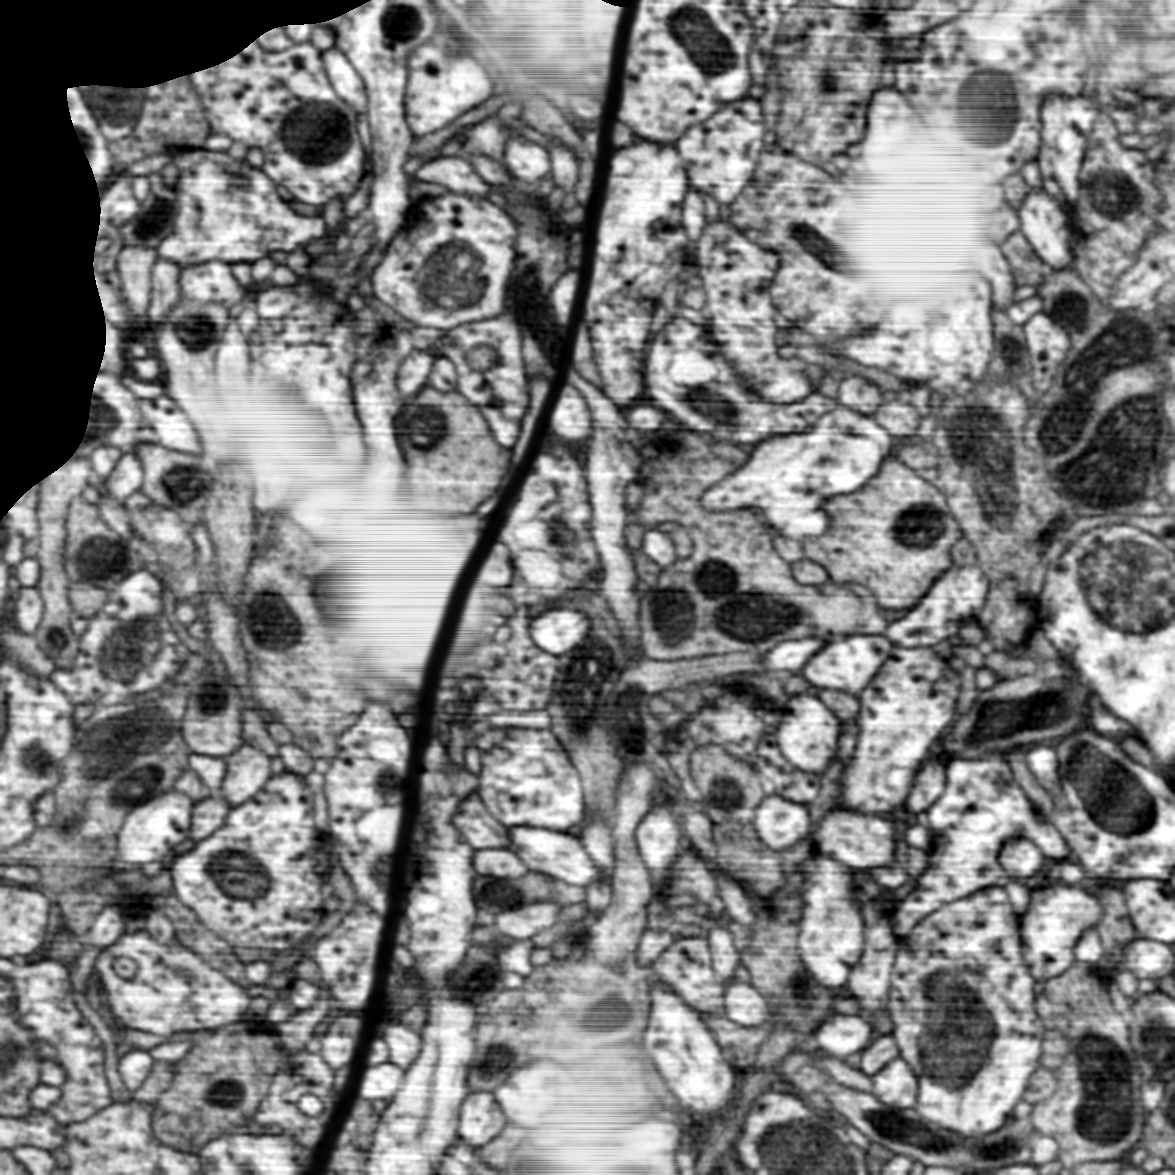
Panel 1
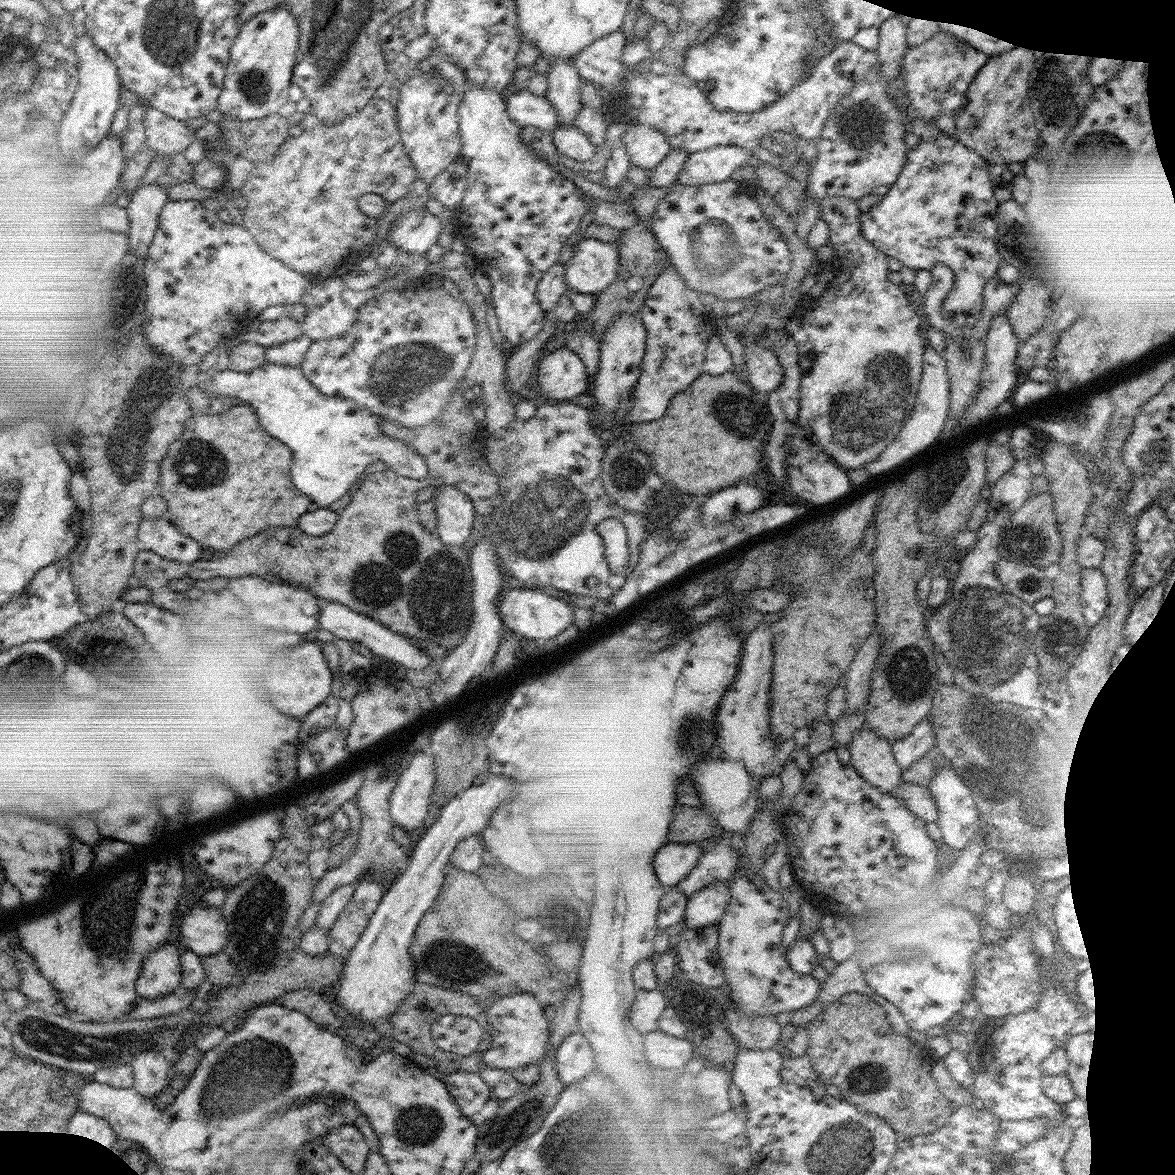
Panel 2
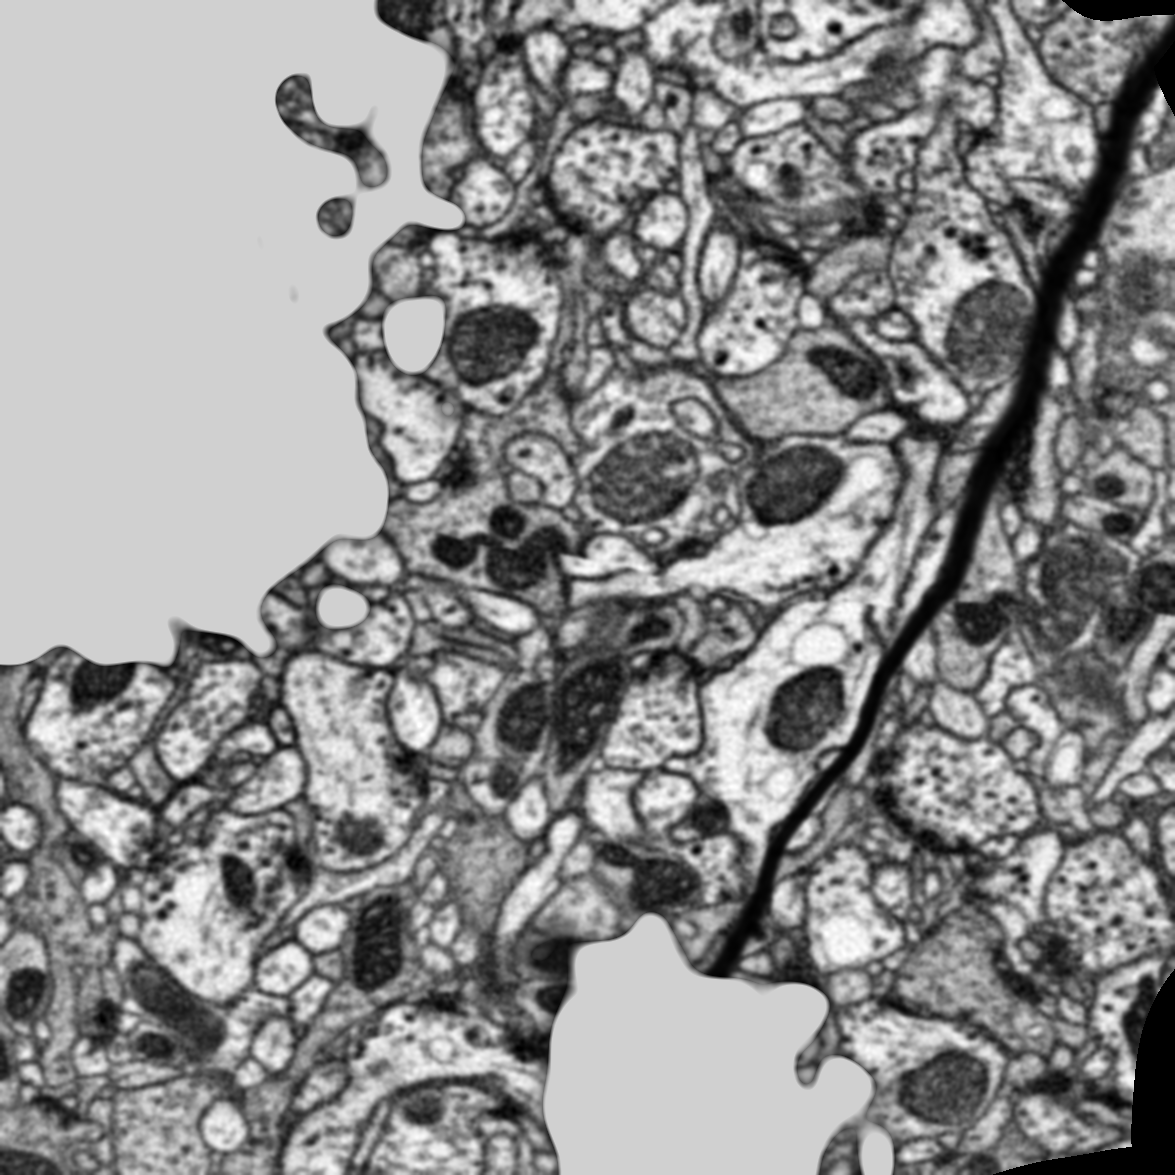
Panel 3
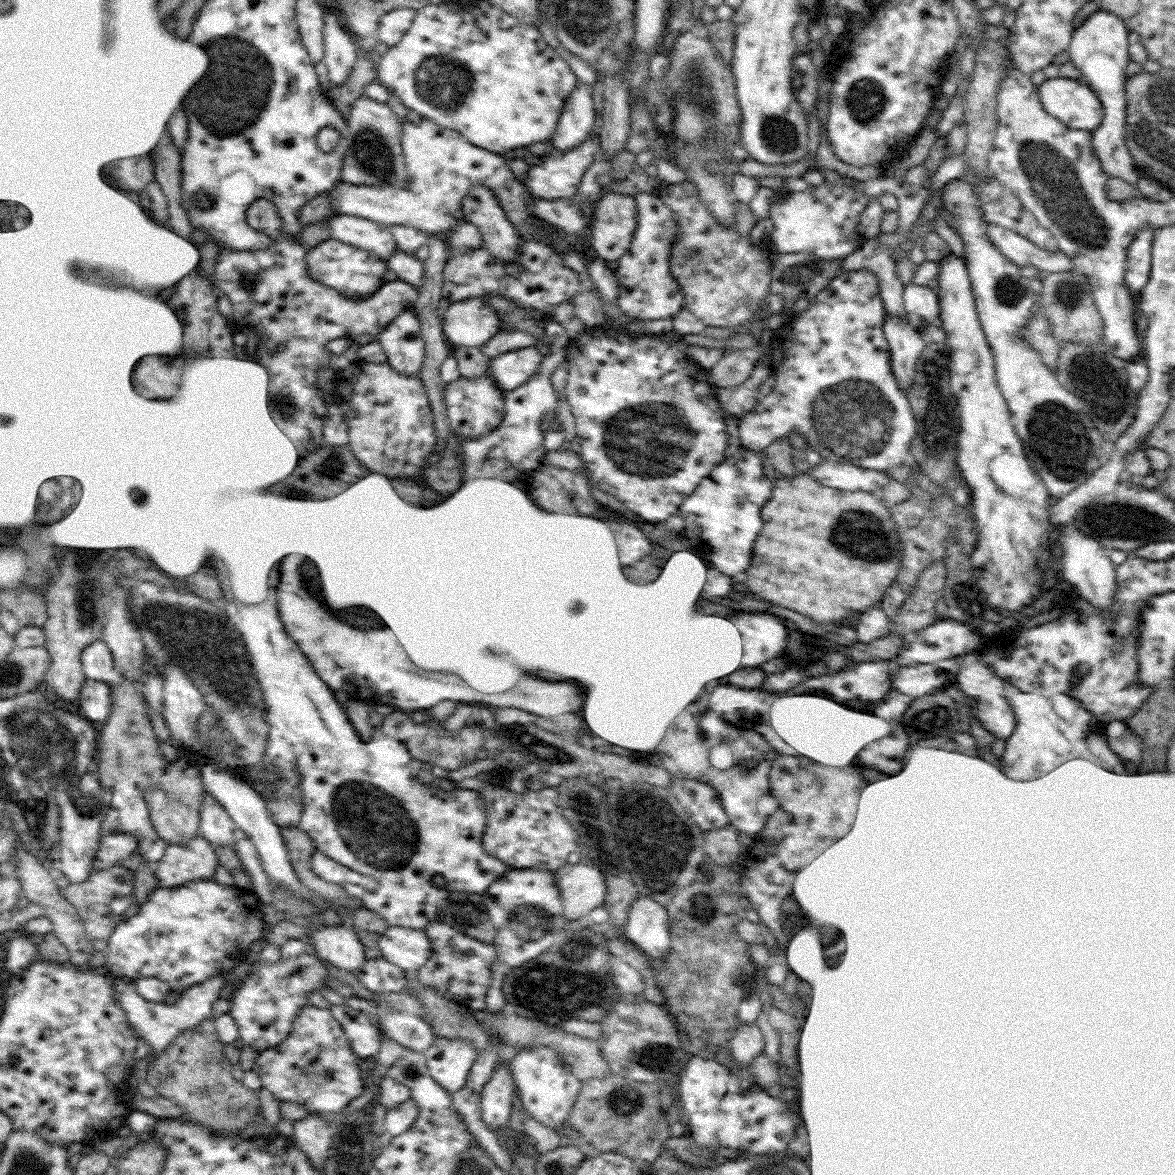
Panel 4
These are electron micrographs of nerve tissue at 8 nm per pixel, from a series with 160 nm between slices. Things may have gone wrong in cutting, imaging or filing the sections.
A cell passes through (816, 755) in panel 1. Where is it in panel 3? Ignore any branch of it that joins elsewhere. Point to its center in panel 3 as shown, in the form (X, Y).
(372, 636)

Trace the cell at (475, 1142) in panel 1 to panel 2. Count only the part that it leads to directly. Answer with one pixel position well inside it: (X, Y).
(574, 1061)

